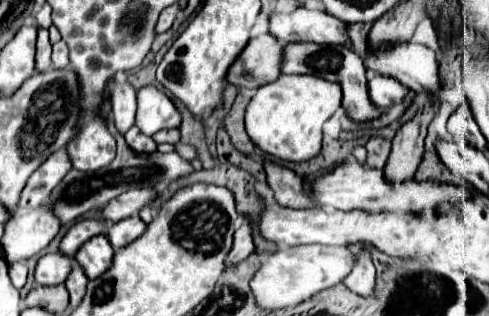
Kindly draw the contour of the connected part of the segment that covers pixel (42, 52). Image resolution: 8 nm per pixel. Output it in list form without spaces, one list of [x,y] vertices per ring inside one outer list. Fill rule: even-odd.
[[[38,29],[38,47],[36,47],[36,71],[38,73],[44,73],[52,67],[50,65],[50,53],[52,53],[52,45],[48,41],[48,31]]]

